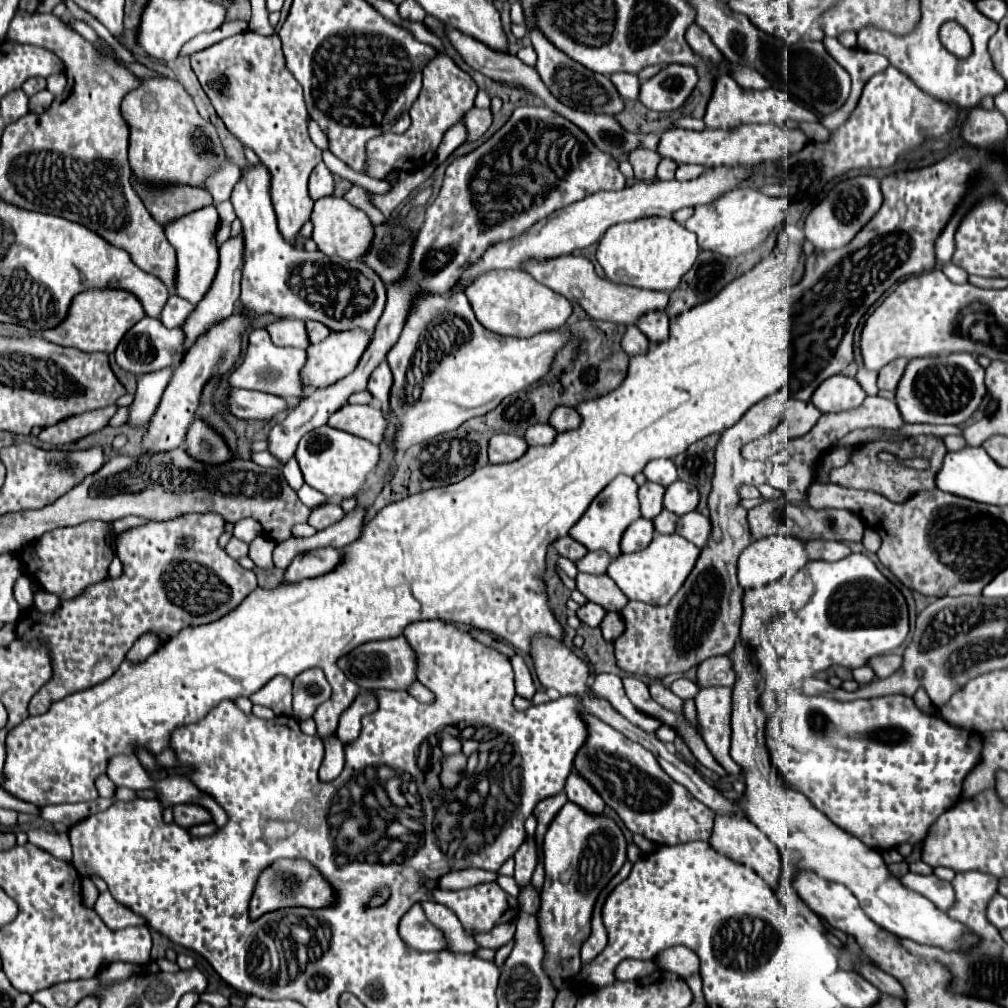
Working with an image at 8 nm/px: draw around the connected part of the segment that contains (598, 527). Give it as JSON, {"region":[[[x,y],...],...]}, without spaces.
{"region":[[[618,475],[598,497],[594,499],[594,505],[586,509],[586,513],[580,517],[580,521],[570,529],[570,537],[582,543],[588,551],[596,549],[606,549],[610,555],[618,557],[620,555],[620,539],[622,533],[628,529],[628,525],[636,519],[640,519],[640,505],[638,505],[638,485],[632,477]]]}

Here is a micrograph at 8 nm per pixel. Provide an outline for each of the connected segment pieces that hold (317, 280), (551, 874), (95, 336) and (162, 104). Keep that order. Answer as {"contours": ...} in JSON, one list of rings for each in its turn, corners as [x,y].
{"contours":[[[[262,163],[246,165],[242,181],[230,197],[244,233],[244,271],[240,305],[250,315],[272,313],[276,317],[314,319],[332,331],[352,327],[374,329],[386,305],[386,285],[364,261],[342,261],[324,253],[308,253],[288,245],[276,227],[276,213],[270,201],[270,173]]],[[[568,801],[558,811],[554,821],[550,823],[548,833],[544,837],[546,881],[544,881],[544,889],[540,895],[542,905],[540,905],[540,913],[538,913],[538,925],[540,925],[540,935],[542,935],[542,941],[546,947],[544,969],[558,989],[568,987],[572,981],[570,977],[580,969],[580,945],[590,935],[590,915],[592,915],[594,901],[596,901],[598,893],[606,887],[606,883],[620,871],[624,861],[626,861],[626,837],[612,817],[608,817],[608,815],[594,817],[594,813],[586,813],[586,809]]],[[[114,287],[88,289],[74,297],[66,321],[62,321],[54,329],[44,331],[44,339],[56,345],[62,345],[62,347],[74,347],[74,349],[88,351],[88,353],[92,351],[112,353],[118,347],[120,339],[126,335],[126,331],[132,325],[136,325],[144,315],[146,313],[142,309],[142,303],[128,291],[114,289]]],[[[144,79],[142,85],[130,91],[122,101],[122,115],[130,125],[130,167],[138,181],[146,181],[146,185],[196,185],[202,187],[202,181],[214,173],[222,161],[228,161],[224,145],[216,133],[216,127],[204,119],[192,97],[186,89],[172,79]]]]}

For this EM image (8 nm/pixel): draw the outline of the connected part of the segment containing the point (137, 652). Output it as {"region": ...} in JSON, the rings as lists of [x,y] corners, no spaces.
{"region":[[[144,633],[144,635],[134,643],[134,647],[128,651],[126,659],[128,659],[128,661],[142,661],[142,659],[146,659],[148,655],[152,655],[158,647],[160,647],[160,637],[158,637],[156,633]]]}

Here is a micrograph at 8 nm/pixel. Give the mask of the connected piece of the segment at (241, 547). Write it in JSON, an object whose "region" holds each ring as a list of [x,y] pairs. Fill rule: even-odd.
{"region":[[[232,537],[230,543],[226,545],[226,553],[228,553],[230,557],[234,557],[234,559],[246,557],[246,555],[248,555],[248,549],[250,549],[250,545],[244,543],[244,541],[240,541],[240,539],[236,539],[236,537]]]}

